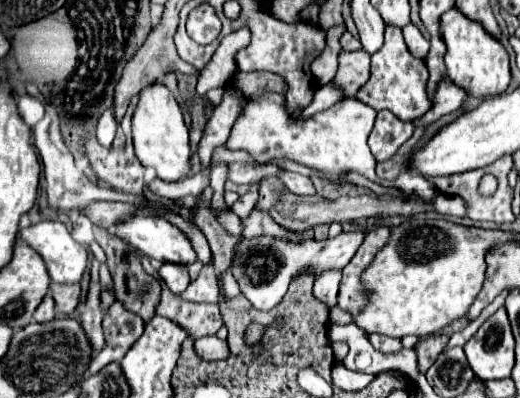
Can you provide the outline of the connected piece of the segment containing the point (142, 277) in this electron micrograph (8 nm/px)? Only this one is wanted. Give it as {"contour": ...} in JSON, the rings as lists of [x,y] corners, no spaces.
{"contour":[[[93,226],[93,232],[95,232],[95,240],[99,242],[99,246],[105,250],[105,256],[107,256],[107,266],[109,266],[109,272],[111,272],[111,278],[113,278],[113,290],[115,290],[115,298],[123,302],[125,310],[137,314],[143,318],[143,322],[147,322],[149,318],[155,316],[155,310],[161,302],[161,282],[153,276],[149,276],[143,266],[141,266],[141,258],[137,256],[139,252],[133,250],[129,246],[129,242],[125,242],[123,238],[117,238],[115,234],[111,232],[105,232],[101,230],[101,226]]]}

